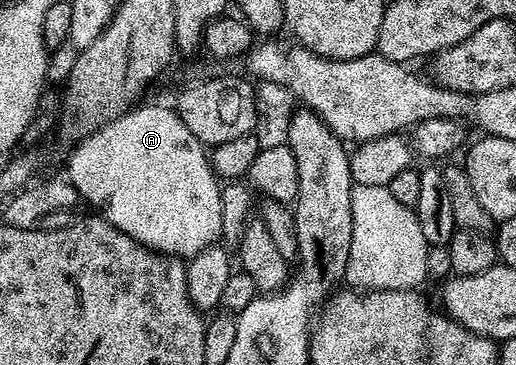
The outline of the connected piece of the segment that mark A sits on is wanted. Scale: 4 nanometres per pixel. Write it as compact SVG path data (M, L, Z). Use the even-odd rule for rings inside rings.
M138 105L99 127L72 147L67 181L79 192L82 203L94 206L119 232L127 232L148 250L188 260L214 245L221 233L221 186L213 173L206 147L183 124L176 109Z

